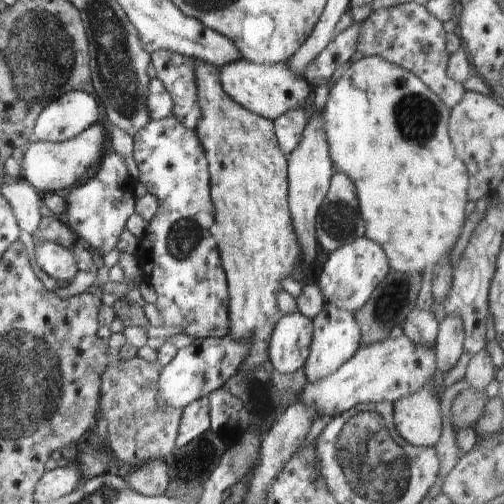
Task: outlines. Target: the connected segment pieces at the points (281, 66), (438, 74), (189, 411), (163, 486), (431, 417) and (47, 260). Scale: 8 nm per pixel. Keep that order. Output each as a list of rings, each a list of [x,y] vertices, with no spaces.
[[[242,58],[221,66],[220,78],[221,87],[234,102],[272,122],[289,110],[306,108],[314,89],[303,76],[293,73],[286,62],[259,65]]]
[[[414,1],[402,3],[387,9],[373,10],[359,28],[356,50],[364,57],[378,55],[380,58],[401,66],[420,80],[449,108],[454,108],[465,93],[462,83],[457,83],[446,72],[449,54],[445,49],[445,34],[442,21],[429,13],[425,5]]]
[[[202,397],[183,408],[176,446],[184,446],[211,428],[209,398]]]
[[[162,459],[153,460],[140,464],[138,470],[133,474],[128,474],[122,478],[140,494],[160,496],[164,495],[167,489],[169,470]]]
[[[431,383],[393,403],[393,421],[399,435],[419,447],[434,447],[442,432],[440,390]]]
[[[50,241],[35,244],[34,256],[37,265],[54,280],[70,283],[78,272],[72,250],[61,244]]]

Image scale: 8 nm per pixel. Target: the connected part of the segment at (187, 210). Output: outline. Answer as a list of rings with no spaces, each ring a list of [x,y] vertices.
[[[169,116],[159,121],[149,121],[146,123],[143,129],[140,129],[138,133],[133,136],[133,159],[138,166],[139,176],[136,178],[146,186],[148,193],[153,194],[159,200],[159,209],[155,214],[155,217],[149,222],[147,226],[147,232],[150,232],[148,236],[152,238],[152,246],[150,246],[150,260],[152,260],[152,278],[154,278],[154,290],[157,292],[157,303],[155,306],[158,308],[158,312],[162,315],[164,327],[174,327],[179,332],[186,335],[193,336],[194,338],[206,338],[206,337],[218,337],[222,338],[229,334],[229,294],[227,291],[227,278],[225,270],[222,266],[220,253],[215,241],[215,238],[211,235],[211,226],[215,221],[215,208],[211,197],[210,188],[210,174],[207,158],[200,139],[197,136],[197,132],[192,129],[186,128],[183,124],[178,122],[178,119],[174,116]]]

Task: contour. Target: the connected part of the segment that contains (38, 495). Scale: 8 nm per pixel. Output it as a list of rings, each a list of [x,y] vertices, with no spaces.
[[[74,465],[44,471],[34,487],[33,500],[36,503],[47,503],[56,500],[72,492],[80,481],[82,481],[82,476],[77,466]]]

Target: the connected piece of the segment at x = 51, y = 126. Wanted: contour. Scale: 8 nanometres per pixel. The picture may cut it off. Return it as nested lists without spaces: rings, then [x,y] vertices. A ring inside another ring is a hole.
[[[70,91],[54,99],[35,120],[32,141],[62,142],[103,120],[100,101],[84,91]]]

